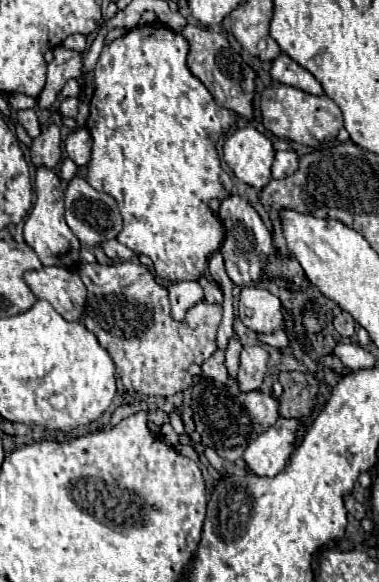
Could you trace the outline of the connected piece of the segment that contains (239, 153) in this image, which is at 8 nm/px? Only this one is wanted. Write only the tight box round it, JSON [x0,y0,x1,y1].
[224,127,272,189]

